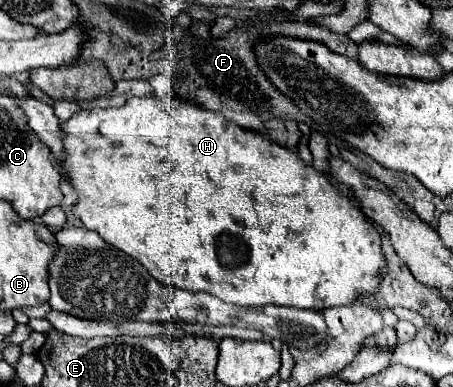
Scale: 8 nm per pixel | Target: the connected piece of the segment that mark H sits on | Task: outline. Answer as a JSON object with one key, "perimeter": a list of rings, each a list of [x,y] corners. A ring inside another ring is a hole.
{"perimeter":[[[158,95],[132,97],[122,107],[112,107],[112,109],[96,107],[90,111],[82,109],[80,113],[72,115],[70,121],[64,123],[64,131],[66,131],[64,147],[68,153],[64,167],[78,195],[76,215],[82,219],[86,229],[98,231],[100,237],[104,237],[104,241],[132,255],[158,281],[170,283],[186,291],[204,291],[238,307],[280,305],[280,307],[298,307],[298,309],[316,309],[316,311],[324,311],[328,307],[338,307],[338,305],[352,305],[362,295],[374,295],[382,281],[386,259],[380,247],[380,231],[374,227],[370,219],[366,219],[362,209],[346,193],[342,193],[326,173],[316,171],[312,165],[306,165],[296,155],[296,151],[270,141],[262,133],[244,129],[224,119],[220,113],[196,107],[176,97],[166,97],[166,99]]]}

